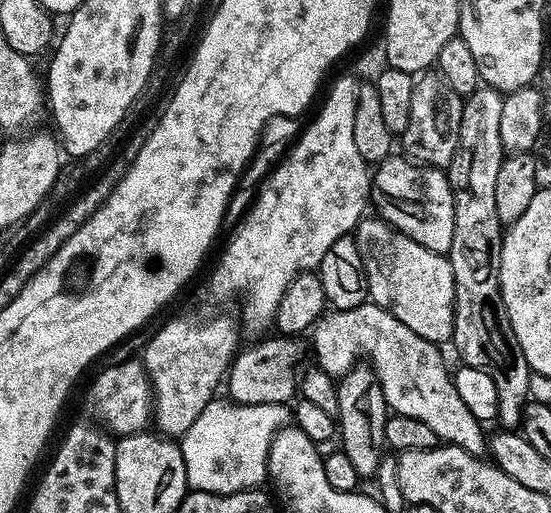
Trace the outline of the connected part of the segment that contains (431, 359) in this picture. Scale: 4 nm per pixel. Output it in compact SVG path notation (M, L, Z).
M366 302L351 310L326 311L325 315L313 325L312 336L311 352L317 355L316 367L323 369L327 375L334 378L346 376L364 358L379 378L386 405L396 415L419 418L419 422L427 422L427 426L431 426L431 430L435 430L438 441L444 442L446 445L467 450L473 456L484 457L486 455L487 432L481 429L484 428L482 421L477 420L475 414L471 414L471 410L463 403L463 398L459 398L459 390L455 390L451 368L445 365L445 360L441 357L442 349L438 345L432 344L427 338L419 338L419 334L415 334L415 330L403 326L403 322L399 322L399 318L392 316L386 308Z

